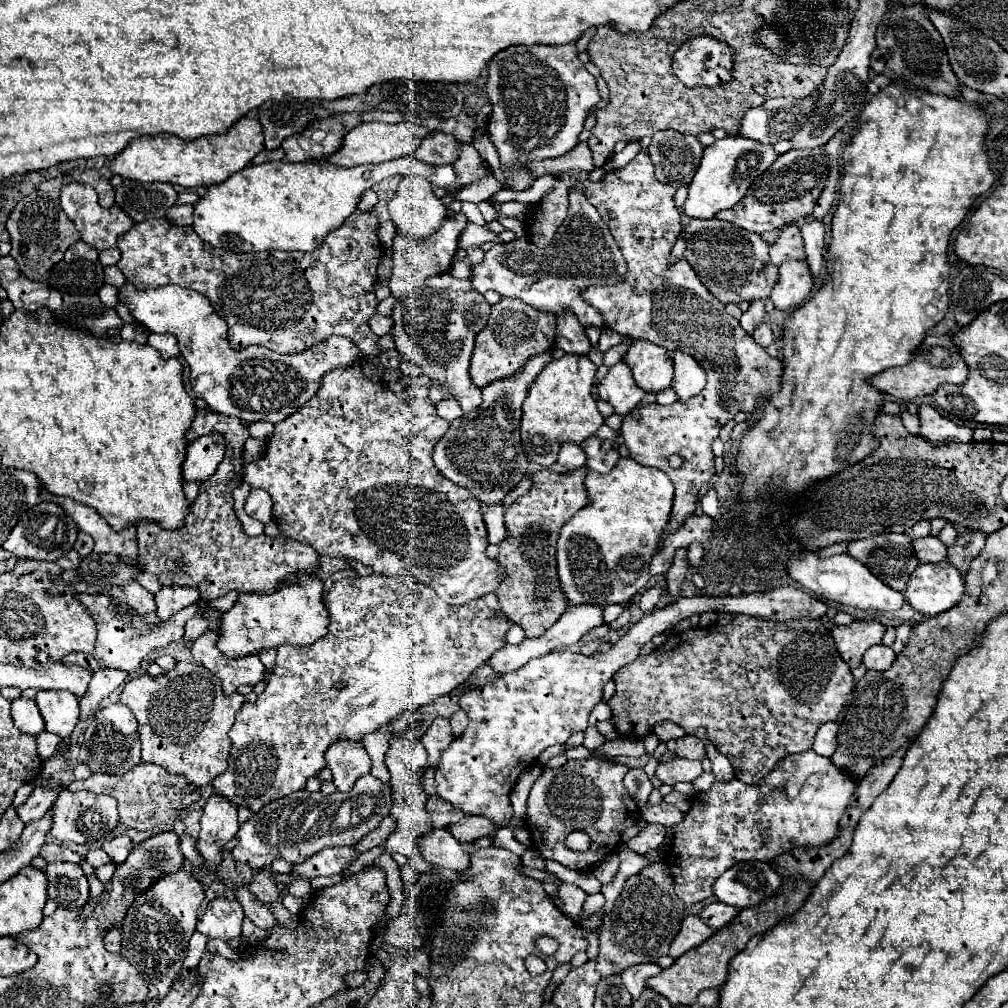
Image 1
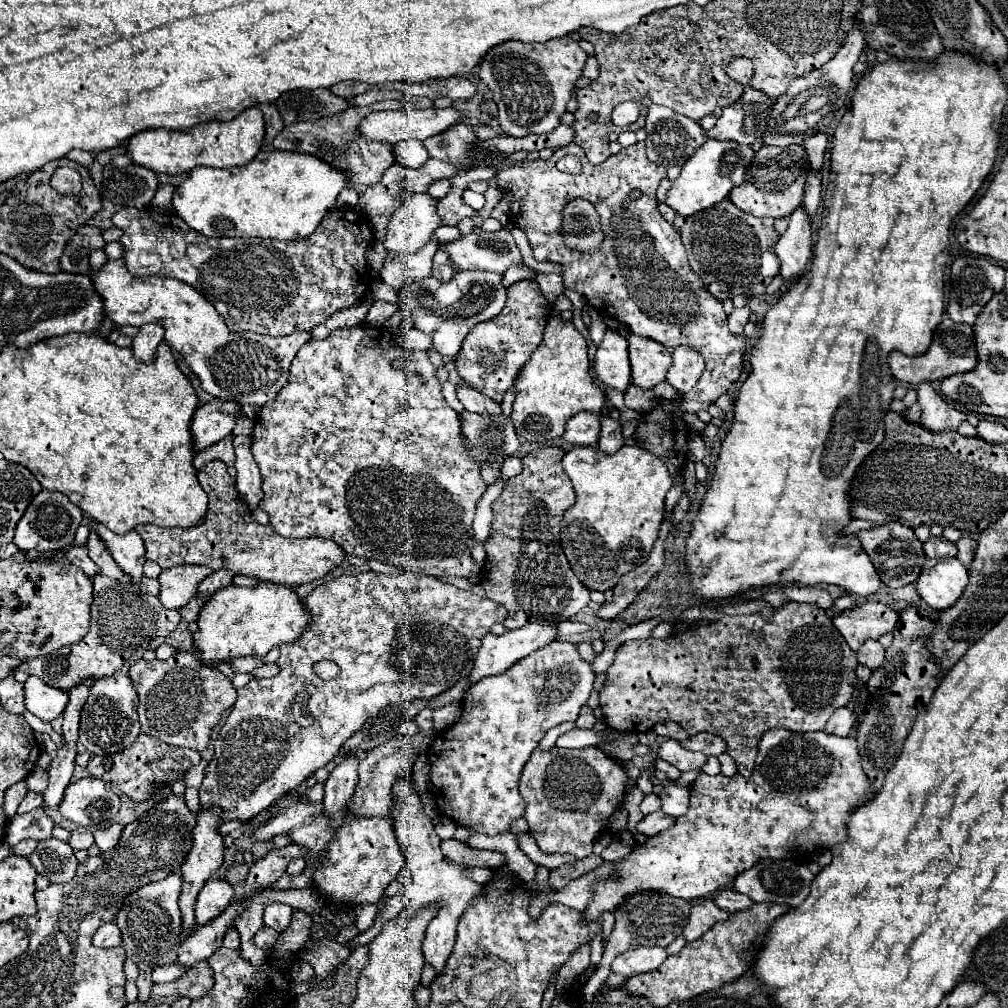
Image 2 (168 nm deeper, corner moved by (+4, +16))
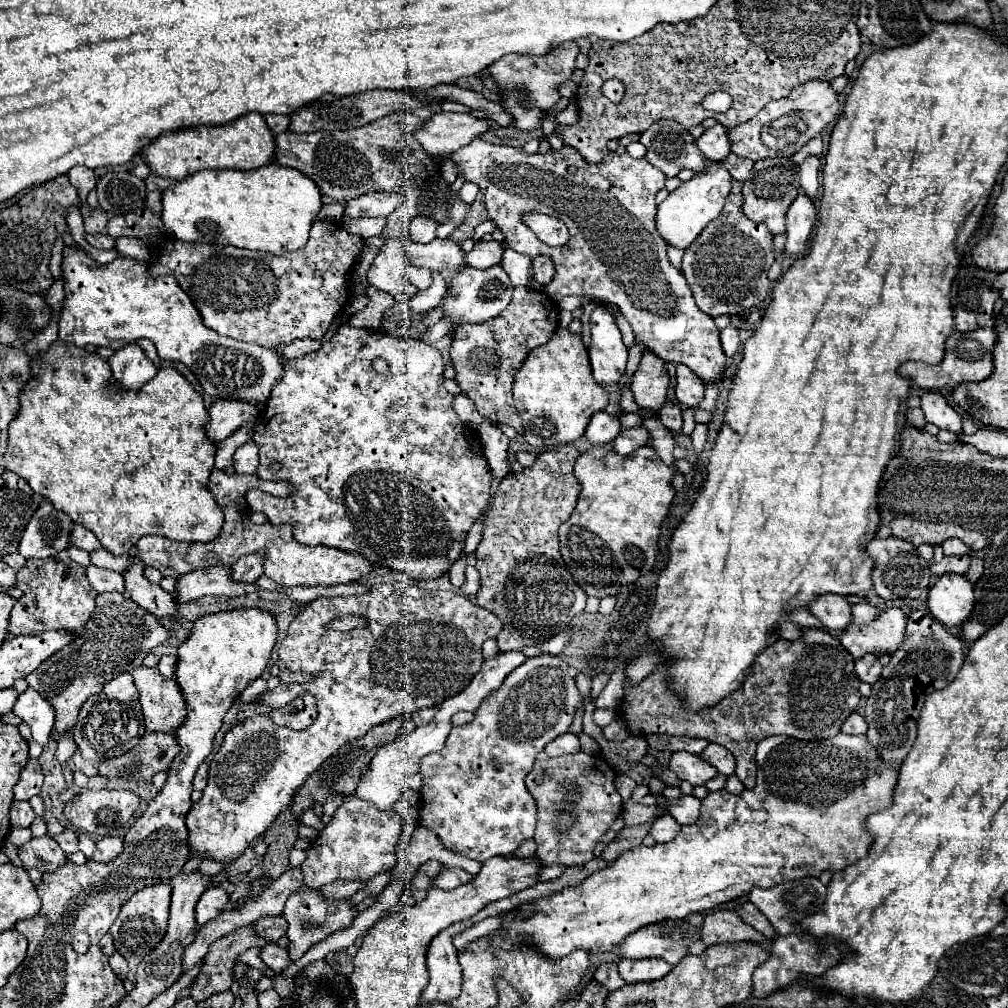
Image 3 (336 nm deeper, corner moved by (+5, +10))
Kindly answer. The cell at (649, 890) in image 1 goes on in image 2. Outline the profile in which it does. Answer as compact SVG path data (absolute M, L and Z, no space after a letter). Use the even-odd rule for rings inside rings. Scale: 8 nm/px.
M637 892L635 896L629 896L627 902L623 902L619 908L615 908L615 928L607 938L607 944L603 948L603 960L595 974L587 980L583 986L583 1000L591 1002L593 994L599 990L599 986L607 980L611 972L611 962L615 956L619 956L625 950L637 948L637 946L667 946L683 932L683 916L687 924L687 916L691 910L691 902L679 900L675 896L667 896L661 892Z

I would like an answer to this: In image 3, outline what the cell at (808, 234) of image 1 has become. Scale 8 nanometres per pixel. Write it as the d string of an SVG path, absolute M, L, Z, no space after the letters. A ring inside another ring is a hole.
M808 156L802 164L800 164L800 184L802 190L814 198L818 192L818 174L820 174L820 158L818 156Z

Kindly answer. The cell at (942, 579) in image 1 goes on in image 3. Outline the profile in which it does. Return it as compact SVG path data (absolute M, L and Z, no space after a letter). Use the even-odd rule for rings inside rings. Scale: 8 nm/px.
M944 574L930 588L930 614L948 628L958 628L974 610L974 586L958 574Z

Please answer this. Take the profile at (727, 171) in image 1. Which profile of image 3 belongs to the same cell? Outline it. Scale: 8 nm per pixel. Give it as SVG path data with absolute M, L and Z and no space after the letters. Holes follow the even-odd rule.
M706 162L706 170L708 170L706 174L698 174L696 178L684 182L678 190L670 192L670 196L658 206L656 228L668 246L674 246L680 250L688 248L698 238L698 234L706 228L706 224L718 218L718 214L722 212L724 200L730 194L732 176L718 162Z

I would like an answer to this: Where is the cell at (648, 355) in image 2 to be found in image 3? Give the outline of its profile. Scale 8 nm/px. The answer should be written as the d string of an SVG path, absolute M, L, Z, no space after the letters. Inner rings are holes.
M646 352L642 356L640 368L632 376L632 392L636 404L640 408L658 412L666 402L668 384L670 384L670 376L666 372L664 362L656 354Z

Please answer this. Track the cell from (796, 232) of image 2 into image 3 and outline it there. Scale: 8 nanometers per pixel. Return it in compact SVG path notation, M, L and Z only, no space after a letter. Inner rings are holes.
M798 194L786 212L786 248L788 256L806 254L806 242L816 222L816 208L806 194Z

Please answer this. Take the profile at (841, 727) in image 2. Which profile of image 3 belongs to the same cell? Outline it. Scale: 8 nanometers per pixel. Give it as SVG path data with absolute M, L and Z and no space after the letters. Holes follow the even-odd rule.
M852 712L852 714L848 716L848 720L844 722L844 726L842 726L842 732L844 732L844 734L866 734L866 730L868 730L866 720L864 720L864 716L860 716L858 712Z

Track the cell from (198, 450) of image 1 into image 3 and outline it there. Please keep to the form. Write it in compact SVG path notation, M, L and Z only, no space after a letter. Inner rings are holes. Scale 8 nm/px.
M216 400L208 412L210 422L206 426L206 432L214 442L222 442L246 422L256 422L258 416L256 406L242 400Z

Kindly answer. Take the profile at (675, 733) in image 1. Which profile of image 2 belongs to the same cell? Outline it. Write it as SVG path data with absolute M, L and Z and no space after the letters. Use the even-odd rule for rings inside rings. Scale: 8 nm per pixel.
M673 720L659 722L659 724L655 724L653 730L655 730L659 736L667 736L667 738L673 738L673 740L685 740L685 738L689 738L689 734L687 734L679 724L675 724Z

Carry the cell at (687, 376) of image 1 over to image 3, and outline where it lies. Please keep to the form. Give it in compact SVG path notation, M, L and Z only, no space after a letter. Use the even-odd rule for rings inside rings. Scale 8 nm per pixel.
M678 364L676 368L676 400L684 406L696 406L704 398L704 382L688 368Z

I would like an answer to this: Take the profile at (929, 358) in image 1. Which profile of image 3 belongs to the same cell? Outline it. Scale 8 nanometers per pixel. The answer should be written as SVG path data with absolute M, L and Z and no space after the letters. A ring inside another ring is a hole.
M986 326L986 328L974 330L974 332L954 330L954 334L946 340L946 356L938 366L930 366L924 362L906 362L900 366L898 372L906 378L912 378L914 384L922 390L958 386L962 382L980 382L980 380L986 380L994 370L992 352L994 352L996 342L998 342L998 334L996 334L994 326Z

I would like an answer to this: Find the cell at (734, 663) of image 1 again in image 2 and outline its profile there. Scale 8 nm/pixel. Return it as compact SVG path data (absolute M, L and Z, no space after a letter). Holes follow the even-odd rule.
M785 602L783 606L775 608L771 614L771 622L761 616L761 614L749 614L749 616L725 616L717 622L711 622L707 626L699 626L699 628L687 628L683 632L673 632L667 638L649 638L649 640L631 640L625 642L623 646L617 648L615 652L615 660L607 670L607 682L601 690L601 710L605 714L605 722L609 728L619 730L619 732L649 732L657 722L661 720L675 720L679 722L691 736L699 734L699 732L713 732L717 736L721 736L727 744L727 754L735 760L737 772L745 778L751 776L751 770L755 766L755 758L757 758L757 746L761 736L771 730L771 728L787 728L793 732L815 732L815 730L823 730L825 722L829 720L831 712L839 706L845 706L851 696L853 690L857 686L857 676L855 676L855 668L857 668L857 654L847 646L847 642L843 640L843 636L837 632L837 628L833 626L831 618L827 616L825 610L809 606L809 604L799 604L799 602Z

